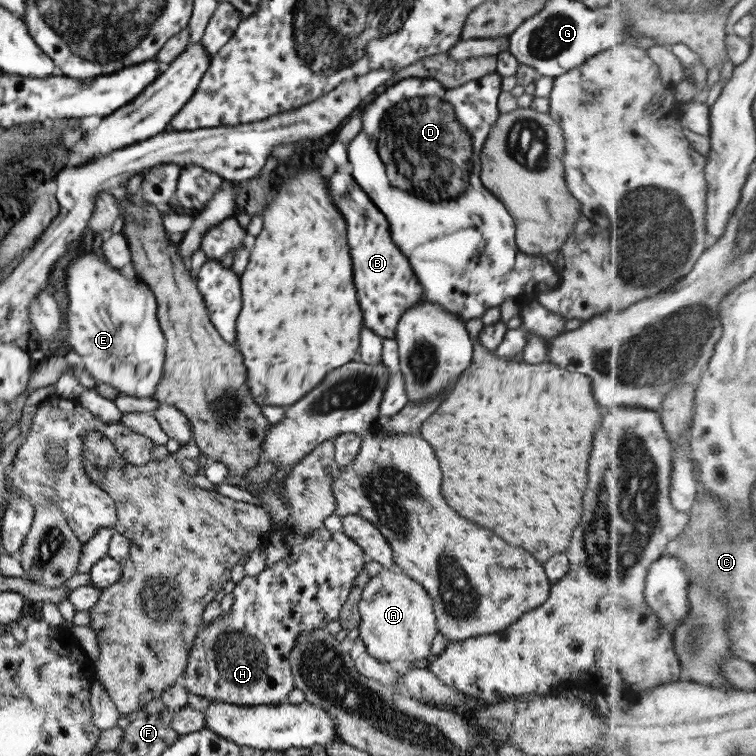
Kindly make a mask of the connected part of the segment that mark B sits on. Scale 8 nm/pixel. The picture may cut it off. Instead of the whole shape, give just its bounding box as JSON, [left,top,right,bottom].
[326,168,422,338]

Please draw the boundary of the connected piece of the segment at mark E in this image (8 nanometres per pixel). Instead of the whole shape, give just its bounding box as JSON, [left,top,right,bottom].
[65,248,165,398]

